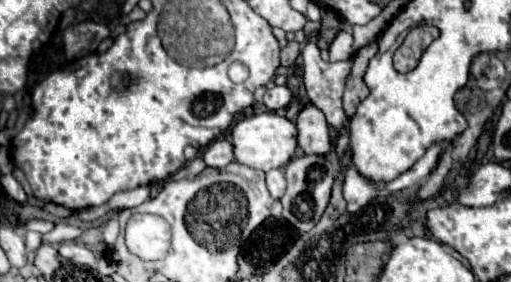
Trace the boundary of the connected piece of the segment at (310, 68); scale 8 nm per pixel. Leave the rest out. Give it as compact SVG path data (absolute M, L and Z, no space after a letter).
M314 30L302 48L304 86L308 92L308 100L326 114L330 126L340 130L346 122L346 114L342 108L342 90L350 72L348 64L330 64L320 58L318 38L320 30Z

